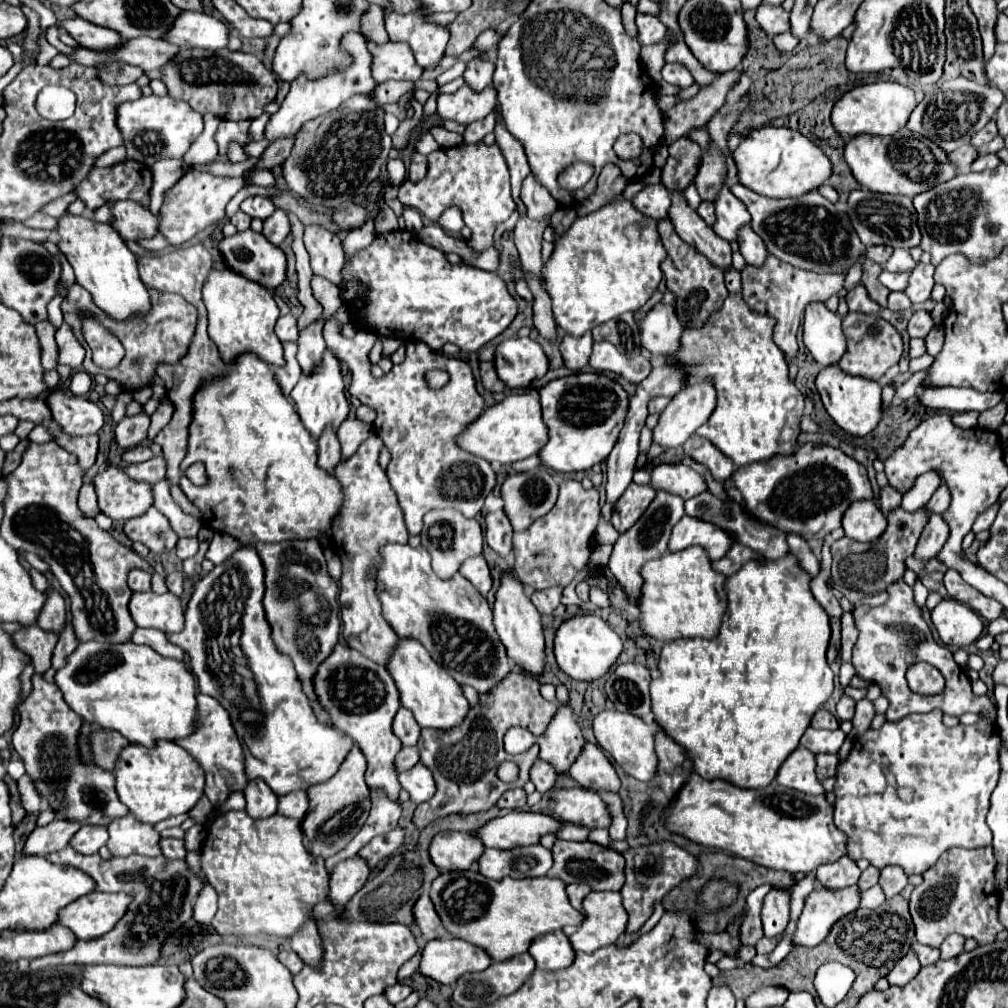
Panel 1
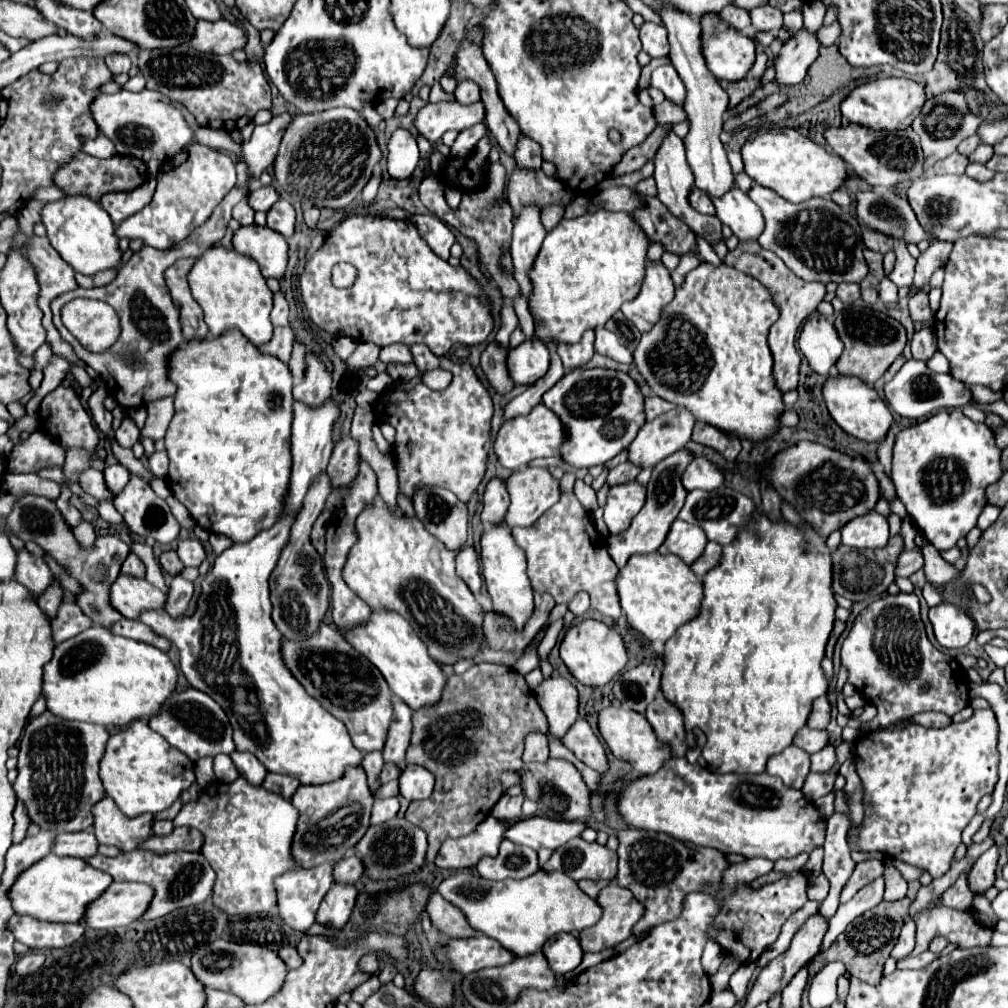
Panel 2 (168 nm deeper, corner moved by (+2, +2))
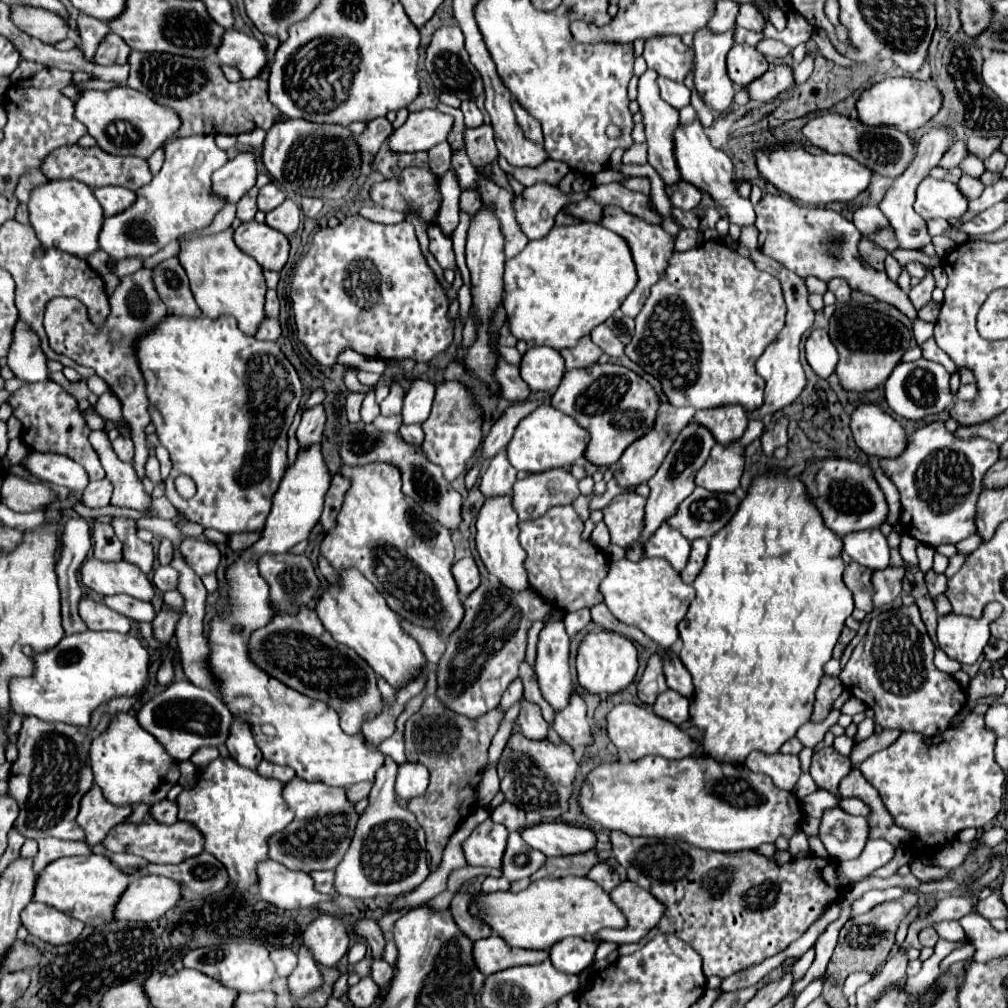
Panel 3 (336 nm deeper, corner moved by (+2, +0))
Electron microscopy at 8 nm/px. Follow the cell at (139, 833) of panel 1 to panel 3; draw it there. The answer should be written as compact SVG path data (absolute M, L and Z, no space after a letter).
M94 784L80 800L80 812L76 816L76 822L86 832L86 842L90 846L96 846L104 840L104 836L116 824L126 820L126 816L130 812L132 812L130 808L120 808L116 804L108 804L108 800L104 800L100 788L96 788L96 784Z

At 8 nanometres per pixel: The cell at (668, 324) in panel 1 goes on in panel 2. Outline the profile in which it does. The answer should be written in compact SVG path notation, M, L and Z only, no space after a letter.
M648 264L646 278L640 294L622 306L624 316L642 332L652 330L656 326L656 318L660 318L660 310L674 298L674 284L670 272L662 264Z

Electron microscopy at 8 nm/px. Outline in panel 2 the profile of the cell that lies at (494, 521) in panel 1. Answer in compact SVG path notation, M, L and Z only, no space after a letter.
M500 478L490 480L486 486L486 492L484 492L484 510L480 514L482 522L490 522L492 526L502 524L508 506L510 506L510 498L506 492L504 480L500 480Z

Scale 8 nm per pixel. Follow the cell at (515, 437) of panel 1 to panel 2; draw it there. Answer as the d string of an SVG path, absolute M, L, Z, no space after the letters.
M538 404L538 406L534 406L534 410L530 410L530 414L520 416L520 418L510 418L508 422L502 424L502 428L498 430L496 440L494 440L494 452L498 456L498 462L504 468L520 470L534 458L558 456L558 448L564 442L564 438L566 438L564 426L558 420L558 416L554 412L550 412L544 404Z

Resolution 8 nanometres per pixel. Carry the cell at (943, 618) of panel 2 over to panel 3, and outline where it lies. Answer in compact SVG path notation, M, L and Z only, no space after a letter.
M998 602L989 603L980 620L948 614L938 618L938 646L960 664L974 664L990 640L989 624L1003 612Z

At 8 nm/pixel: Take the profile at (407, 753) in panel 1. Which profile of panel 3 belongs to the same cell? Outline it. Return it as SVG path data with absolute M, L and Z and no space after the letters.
M364 782L364 784L354 784L354 786L350 786L350 788L346 790L348 802L356 804L358 800L366 798L366 796L368 796L368 792L370 792L370 788L372 788L372 784L370 784L370 782Z

